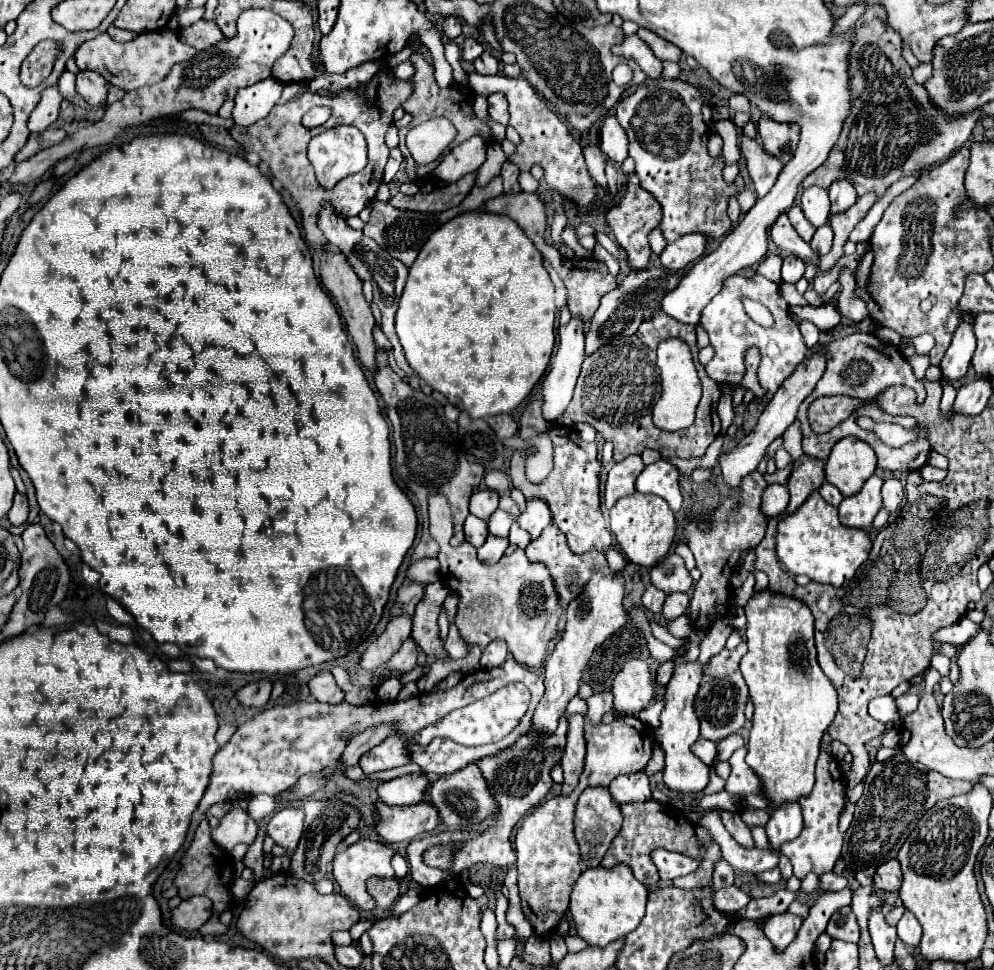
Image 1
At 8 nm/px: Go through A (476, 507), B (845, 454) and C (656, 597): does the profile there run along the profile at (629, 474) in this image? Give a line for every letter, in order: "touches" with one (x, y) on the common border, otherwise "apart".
A: apart
B: apart
C: apart

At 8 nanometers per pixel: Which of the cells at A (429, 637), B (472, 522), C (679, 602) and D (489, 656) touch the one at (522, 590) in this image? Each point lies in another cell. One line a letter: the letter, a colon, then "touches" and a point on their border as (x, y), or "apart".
A: touches (445, 583)
B: touches (471, 544)
C: apart
D: touches (499, 639)

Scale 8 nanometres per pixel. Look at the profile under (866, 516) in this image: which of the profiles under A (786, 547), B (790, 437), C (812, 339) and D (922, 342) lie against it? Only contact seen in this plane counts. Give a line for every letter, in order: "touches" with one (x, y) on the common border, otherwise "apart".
A: touches (848, 526)
B: apart
C: apart
D: apart

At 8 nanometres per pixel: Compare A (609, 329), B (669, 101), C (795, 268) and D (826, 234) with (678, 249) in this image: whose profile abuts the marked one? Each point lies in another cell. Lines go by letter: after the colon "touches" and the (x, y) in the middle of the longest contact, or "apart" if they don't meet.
A: touches (670, 271)
B: touches (690, 234)
C: apart
D: apart

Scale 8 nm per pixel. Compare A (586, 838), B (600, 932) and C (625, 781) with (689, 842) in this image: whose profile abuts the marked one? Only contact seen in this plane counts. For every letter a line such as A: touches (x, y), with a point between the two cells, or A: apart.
A: touches (617, 833)
B: touches (629, 868)
C: touches (636, 801)

